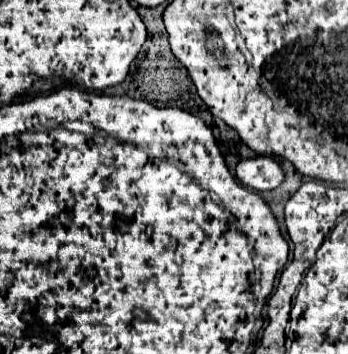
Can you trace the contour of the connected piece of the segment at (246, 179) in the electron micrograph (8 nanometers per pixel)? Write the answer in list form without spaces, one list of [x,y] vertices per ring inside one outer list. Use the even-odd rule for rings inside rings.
[[[257,156],[249,160],[241,160],[235,168],[235,176],[239,182],[247,188],[253,188],[257,192],[273,190],[283,180],[283,170],[275,158],[269,156]]]

